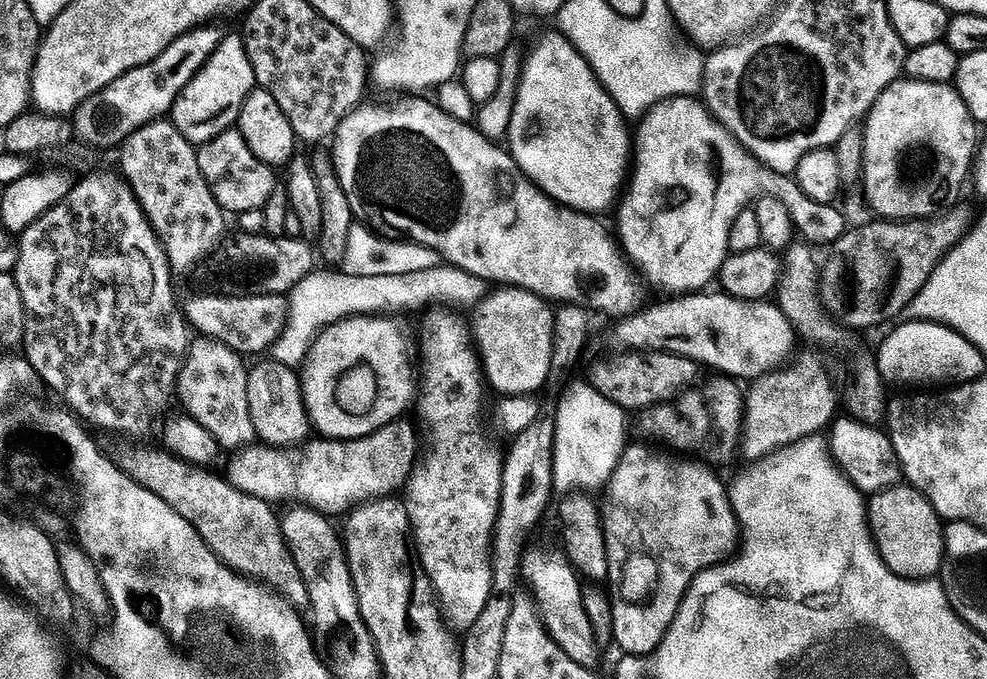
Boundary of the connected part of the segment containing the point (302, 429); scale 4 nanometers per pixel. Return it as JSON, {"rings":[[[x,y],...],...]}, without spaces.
{"rings":[[[272,358],[267,360],[265,364],[251,365],[248,374],[248,401],[254,430],[265,445],[301,445],[309,439],[310,421],[304,408],[300,377],[291,367],[279,364]]]}

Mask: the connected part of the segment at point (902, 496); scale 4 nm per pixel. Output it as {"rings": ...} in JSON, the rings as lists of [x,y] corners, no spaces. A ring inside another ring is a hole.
{"rings":[[[897,486],[877,492],[867,501],[868,526],[880,557],[895,576],[903,580],[930,580],[946,564],[944,550],[945,525],[934,506],[917,488]]]}

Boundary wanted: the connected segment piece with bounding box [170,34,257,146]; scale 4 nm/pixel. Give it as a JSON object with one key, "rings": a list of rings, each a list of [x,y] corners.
{"rings":[[[225,35],[220,41],[220,45],[214,50],[214,54],[200,67],[200,73],[182,90],[182,94],[176,99],[176,105],[172,107],[170,113],[171,123],[176,125],[176,129],[193,144],[199,146],[218,138],[218,134],[229,131],[239,121],[240,111],[246,102],[246,98],[251,94],[253,88],[257,87],[256,75],[252,69],[250,58],[246,54],[243,35]]]}

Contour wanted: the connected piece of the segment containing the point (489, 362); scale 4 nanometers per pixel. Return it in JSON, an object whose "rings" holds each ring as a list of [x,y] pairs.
{"rings":[[[508,286],[484,297],[475,309],[474,344],[478,349],[482,371],[491,391],[493,388],[494,391],[501,392],[501,397],[527,397],[529,394],[536,394],[534,392],[547,382],[548,375],[553,375],[551,360],[554,312],[552,308],[550,310],[547,307],[551,308],[535,292],[525,292],[522,288]]]}

